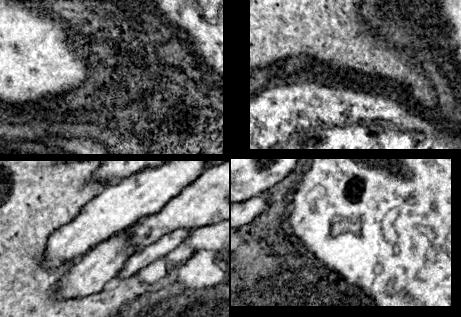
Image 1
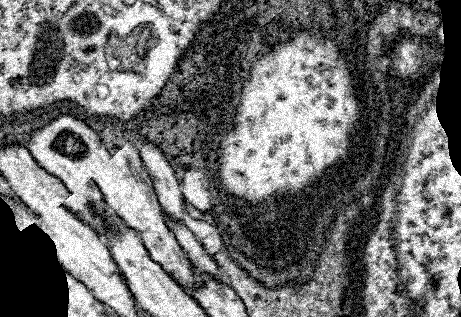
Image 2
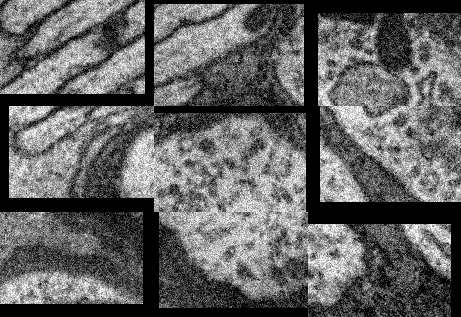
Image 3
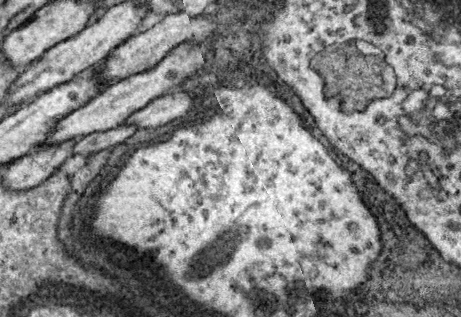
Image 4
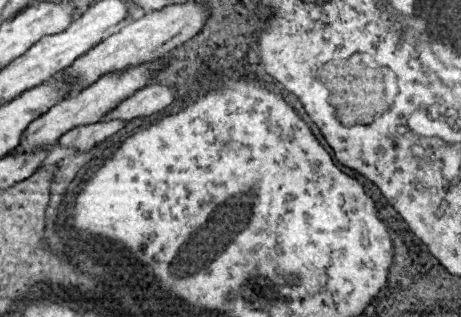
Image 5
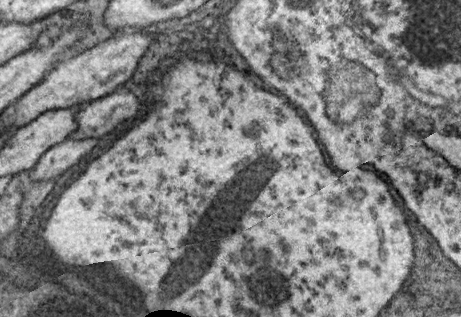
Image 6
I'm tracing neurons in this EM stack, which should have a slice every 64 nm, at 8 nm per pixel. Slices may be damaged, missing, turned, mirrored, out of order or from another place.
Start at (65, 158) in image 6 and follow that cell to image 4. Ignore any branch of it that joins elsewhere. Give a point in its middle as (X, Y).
(101, 141)

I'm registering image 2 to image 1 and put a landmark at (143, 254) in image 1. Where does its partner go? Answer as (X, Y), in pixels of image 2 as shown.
(187, 244)

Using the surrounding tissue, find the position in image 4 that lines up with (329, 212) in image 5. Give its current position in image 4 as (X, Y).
(323, 200)

